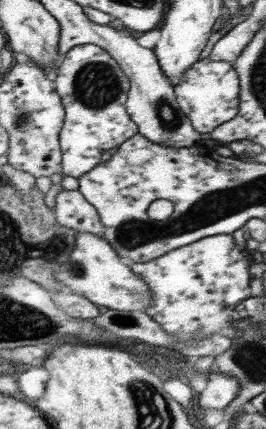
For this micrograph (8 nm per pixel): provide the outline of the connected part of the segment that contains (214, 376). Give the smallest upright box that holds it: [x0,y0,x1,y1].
[197,371,239,410]

